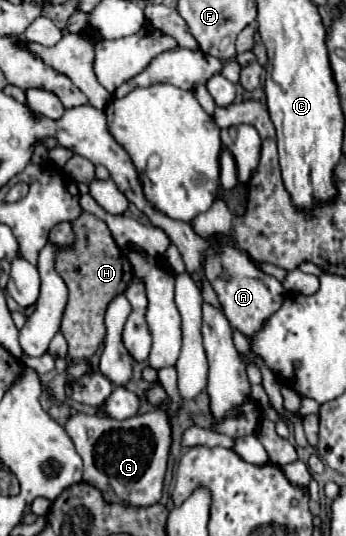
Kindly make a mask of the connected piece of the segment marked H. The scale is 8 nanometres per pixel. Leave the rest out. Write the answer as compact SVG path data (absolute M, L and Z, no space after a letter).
M81 213L79 219L73 221L73 229L75 229L75 245L57 255L55 269L69 287L69 303L65 307L65 315L63 315L63 321L61 321L61 331L63 331L65 339L67 339L67 343L69 343L69 359L83 361L83 359L89 359L99 349L99 345L103 343L107 305L109 305L109 301L113 297L125 293L131 279L129 279L129 259L117 247L109 227L105 225L105 221L97 219L91 213Z

